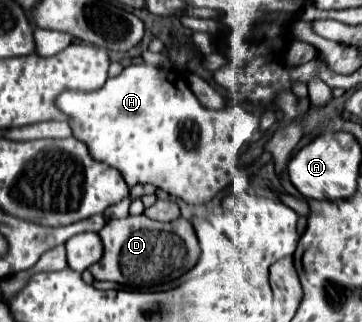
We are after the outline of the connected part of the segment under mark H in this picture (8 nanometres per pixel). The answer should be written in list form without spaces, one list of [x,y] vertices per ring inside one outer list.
[[[140,63],[140,65],[130,65],[130,67],[126,67],[118,77],[108,79],[102,89],[96,89],[96,91],[90,91],[90,93],[86,93],[86,91],[64,91],[64,93],[56,99],[56,105],[68,115],[68,123],[70,123],[70,129],[72,129],[74,137],[80,139],[80,141],[84,141],[84,143],[88,145],[92,157],[98,159],[98,161],[104,161],[104,163],[112,165],[114,169],[118,169],[118,171],[124,175],[124,179],[126,179],[126,183],[128,183],[130,187],[134,187],[134,185],[138,185],[138,183],[140,183],[140,185],[150,183],[150,185],[154,185],[154,187],[166,191],[170,197],[182,199],[184,203],[202,205],[202,203],[212,201],[212,199],[214,199],[220,191],[224,191],[224,189],[228,187],[228,183],[230,183],[228,171],[226,171],[226,169],[228,169],[226,147],[220,145],[220,141],[216,141],[216,131],[214,131],[214,127],[216,127],[216,123],[214,123],[216,113],[222,113],[222,111],[214,111],[214,109],[202,107],[202,105],[198,103],[198,99],[194,97],[194,93],[188,89],[186,79],[184,79],[180,73],[176,73],[176,71],[162,71],[162,69],[144,65],[144,63]]]

